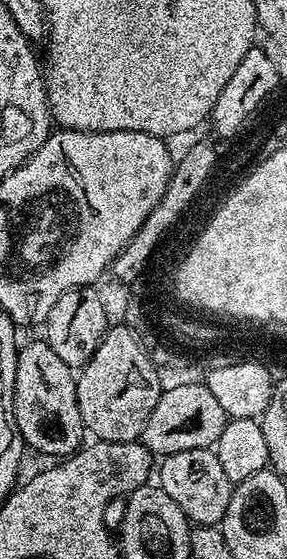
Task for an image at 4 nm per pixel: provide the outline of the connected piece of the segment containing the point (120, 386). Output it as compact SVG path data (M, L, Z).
M107 327L100 346L96 346L96 354L92 354L90 361L77 373L76 398L80 402L80 418L83 429L89 435L91 432L91 437L108 442L138 440L144 430L144 422L148 422L148 414L152 414L162 396L164 384L158 381L158 372L137 338L136 332L128 327Z

